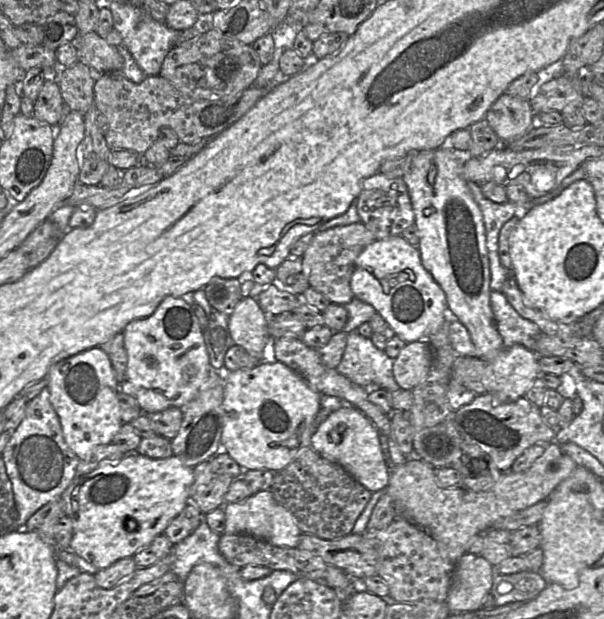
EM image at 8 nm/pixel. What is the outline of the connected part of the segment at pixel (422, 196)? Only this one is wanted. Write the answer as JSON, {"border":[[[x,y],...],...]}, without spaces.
{"border":[[[441,146],[436,149],[417,151],[412,154],[410,168],[402,178],[407,185],[415,214],[414,225],[419,237],[418,250],[421,263],[444,291],[449,310],[467,328],[481,358],[489,361],[482,378],[487,393],[494,394],[501,402],[512,402],[524,397],[534,380],[543,373],[538,364],[539,356],[534,351],[521,344],[505,348],[502,336],[497,330],[490,307],[490,272],[485,227],[481,210],[470,193],[468,182],[461,175],[464,159],[465,151],[456,150],[453,147]]]}

